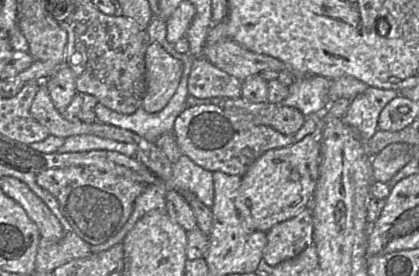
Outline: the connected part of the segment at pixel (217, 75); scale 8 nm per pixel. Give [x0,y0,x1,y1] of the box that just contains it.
[188,56,242,99]

